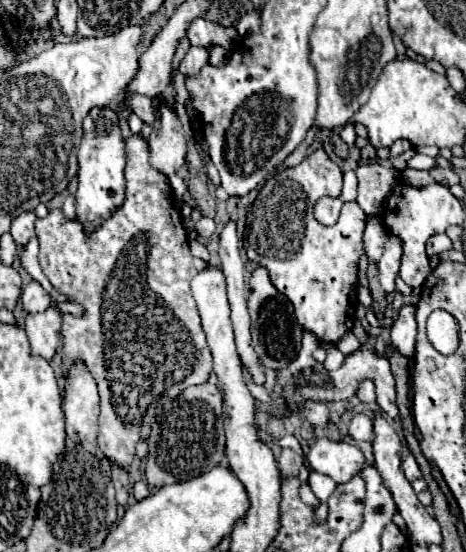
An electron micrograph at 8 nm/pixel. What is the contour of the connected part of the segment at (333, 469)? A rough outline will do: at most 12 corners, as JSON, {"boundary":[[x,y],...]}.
{"boundary":[[320,437],[306,463],[340,485],[348,483],[366,459],[346,441]]}

